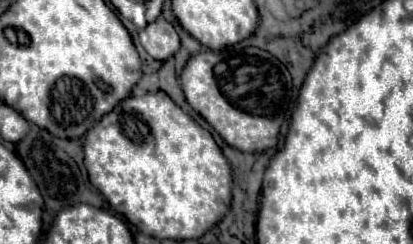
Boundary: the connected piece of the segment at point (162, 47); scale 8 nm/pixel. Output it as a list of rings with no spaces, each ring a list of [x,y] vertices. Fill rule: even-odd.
[[[162,16],[156,22],[148,24],[144,30],[140,30],[138,36],[140,36],[140,44],[148,52],[148,56],[152,56],[154,60],[160,60],[160,62],[168,60],[180,48],[180,38],[178,38],[176,30]]]

